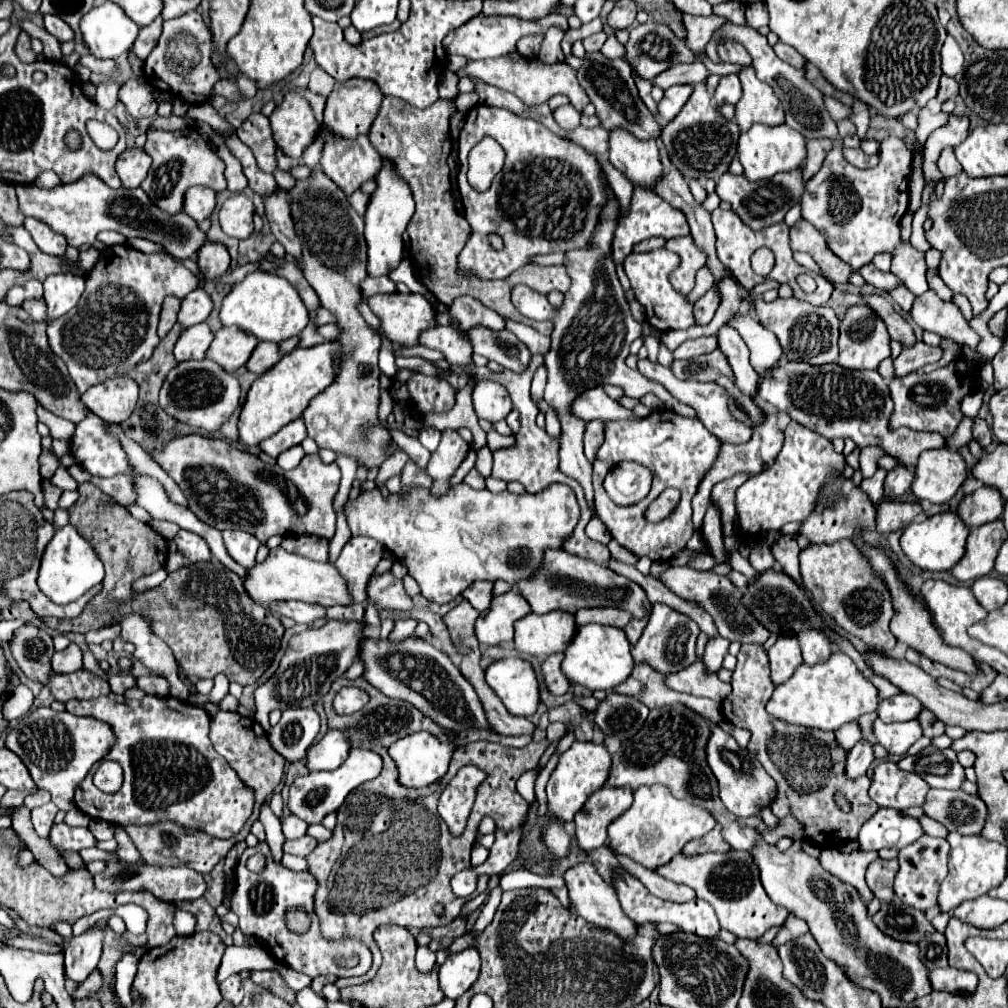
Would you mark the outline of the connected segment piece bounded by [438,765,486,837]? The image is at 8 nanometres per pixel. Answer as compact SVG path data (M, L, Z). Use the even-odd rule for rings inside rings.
M468 765L468 767L462 767L442 791L438 801L438 813L446 821L454 837L462 835L476 799L476 789L485 778L485 772L477 766Z

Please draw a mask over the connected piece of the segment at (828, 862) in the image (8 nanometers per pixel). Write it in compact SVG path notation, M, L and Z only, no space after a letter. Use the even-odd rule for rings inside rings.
M822 849L818 861L828 873L832 873L840 881L852 885L860 893L862 901L870 901L874 895L868 889L864 875L866 875L868 865L876 857L878 857L876 851L862 851L860 849L860 851L852 851L852 853L842 853L838 849Z

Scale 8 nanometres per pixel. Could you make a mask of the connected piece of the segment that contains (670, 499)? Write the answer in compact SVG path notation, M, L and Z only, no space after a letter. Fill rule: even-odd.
M674 488L665 489L646 510L645 517L650 523L658 523L666 518L678 505L680 491Z

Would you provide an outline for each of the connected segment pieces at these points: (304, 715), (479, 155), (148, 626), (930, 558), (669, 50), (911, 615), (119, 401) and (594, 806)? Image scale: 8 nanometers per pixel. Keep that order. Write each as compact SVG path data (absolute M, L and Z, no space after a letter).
M286 709L278 725L268 729L270 745L286 761L298 763L320 731L320 717L314 709Z
M484 137L472 151L470 151L470 169L468 169L468 183L476 191L486 191L490 181L504 165L504 149L492 137Z
M130 613L122 619L122 637L130 643L134 643L132 657L138 659L142 665L146 665L152 673L158 673L170 681L172 697L178 697L182 701L188 699L188 687L178 677L178 667L172 651L164 645L160 637L154 635L152 623L148 617Z
M936 513L924 521L910 523L904 529L900 545L916 567L926 571L948 571L964 557L968 535L970 527L958 517L958 513Z
M650 21L630 27L630 39L624 43L624 49L624 59L632 65L634 73L648 81L676 63L698 61L686 47L686 41L678 41L670 29Z
M854 541L854 543L858 543L858 547L868 555L868 559L870 559L870 563L872 563L872 567L884 577L884 581L888 583L888 587L890 587L890 593L894 593L894 605L896 605L896 615L894 615L894 621L890 623L890 629L892 629L892 633L894 633L894 637L900 641L900 643L906 643L908 647L912 647L912 649L916 649L916 651L920 651L922 655L926 655L928 659L932 659L932 661L938 661L938 663L942 663L942 665L946 665L946 667L956 667L956 669L962 669L962 671L970 671L970 673L978 673L978 665L976 665L976 661L964 651L964 649L958 649L958 647L950 647L950 645L946 645L944 641L942 641L942 637L938 635L938 631L936 631L936 627L932 625L932 617L930 617L930 613L928 613L928 609L922 605L922 603L918 603L908 591L906 591L906 587L904 585L900 585L900 581L898 581L898 577L896 577L896 573L894 573L894 565L892 565L892 561L882 553L882 549L874 549L874 547L868 547L868 545L864 545L862 541Z
M116 375L116 377L108 379L108 381L104 381L104 383L98 383L98 385L90 387L80 399L102 421L106 421L106 423L122 423L122 421L126 421L132 415L132 411L136 407L138 383L132 377L128 377L128 375Z
M602 787L576 813L576 841L582 849L592 851L606 843L606 827L618 819L632 805L632 789L628 787Z

